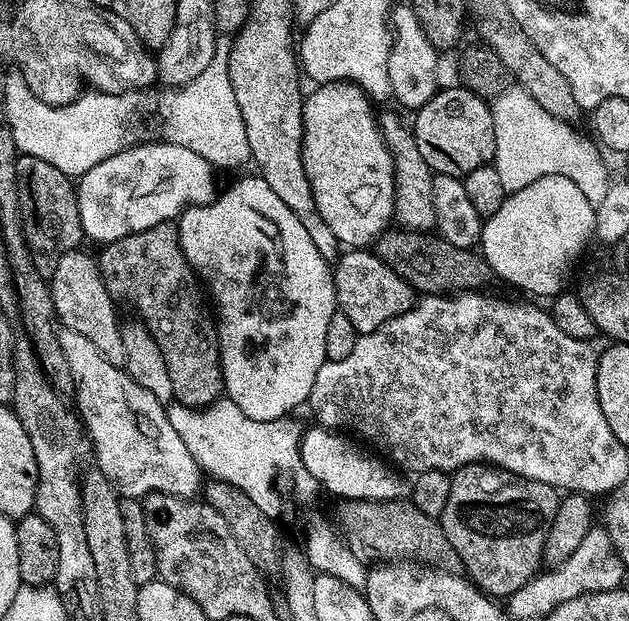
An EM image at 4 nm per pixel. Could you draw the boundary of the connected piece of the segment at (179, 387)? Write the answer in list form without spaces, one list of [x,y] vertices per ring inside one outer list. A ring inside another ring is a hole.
[[[167,221],[155,224],[154,227],[146,228],[145,231],[134,232],[125,238],[109,242],[101,250],[104,251],[98,254],[100,279],[104,282],[108,295],[112,299],[117,303],[129,302],[140,313],[139,321],[157,342],[162,356],[165,357],[166,368],[169,369],[170,380],[173,381],[173,399],[179,405],[193,408],[205,408],[212,405],[224,394],[218,322],[206,301],[201,279],[182,252],[177,223]]]

